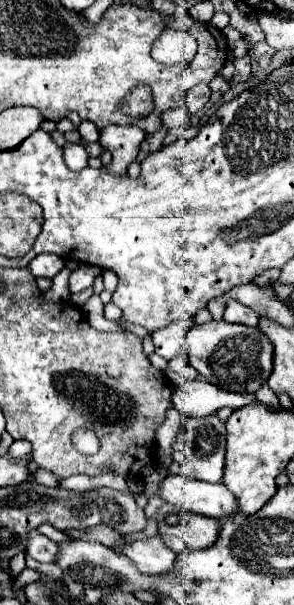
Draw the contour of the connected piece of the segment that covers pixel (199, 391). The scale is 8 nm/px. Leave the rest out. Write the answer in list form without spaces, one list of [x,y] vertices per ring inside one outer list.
[[[188,380],[174,392],[174,408],[192,418],[206,418],[228,406],[232,410],[254,402],[250,394],[232,394],[204,380]]]

